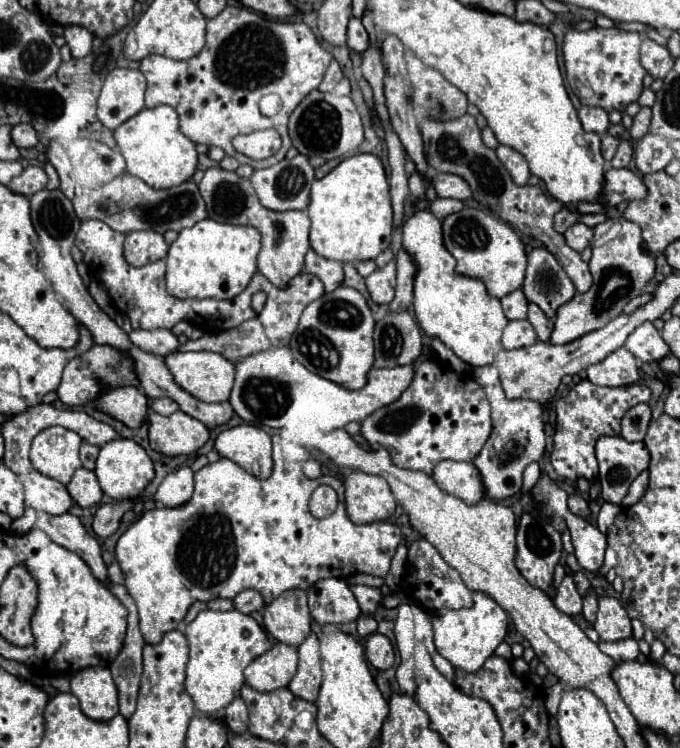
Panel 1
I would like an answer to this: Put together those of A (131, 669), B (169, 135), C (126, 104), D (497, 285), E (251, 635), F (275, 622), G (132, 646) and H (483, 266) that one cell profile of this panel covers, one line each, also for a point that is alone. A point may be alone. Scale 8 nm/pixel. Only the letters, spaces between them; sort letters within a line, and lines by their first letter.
A G
B
C
D H
E
F

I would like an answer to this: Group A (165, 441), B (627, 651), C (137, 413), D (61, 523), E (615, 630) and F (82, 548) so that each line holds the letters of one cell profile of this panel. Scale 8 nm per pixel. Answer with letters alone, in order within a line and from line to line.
A
B
C
D F
E

